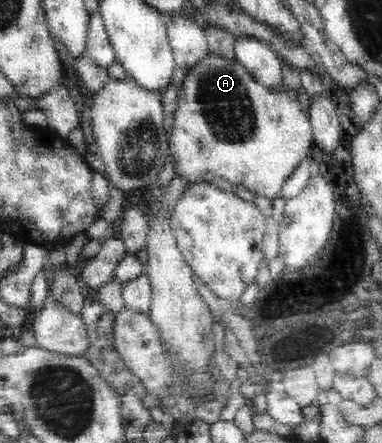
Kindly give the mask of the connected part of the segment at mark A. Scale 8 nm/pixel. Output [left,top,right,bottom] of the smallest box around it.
[169,55,315,200]

